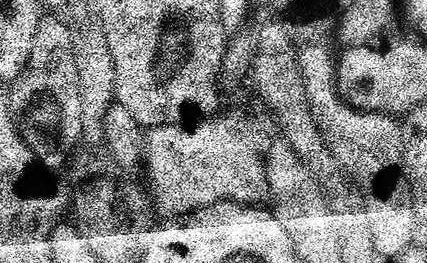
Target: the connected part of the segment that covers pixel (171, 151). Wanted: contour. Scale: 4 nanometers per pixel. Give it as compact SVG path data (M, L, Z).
M226 111L201 118L191 125L162 125L147 132L142 163L145 168L148 166L147 186L151 202L159 214L161 211L164 217L183 217L219 203L260 205L265 202L263 199L269 198L266 155L256 136L256 127L242 112Z

